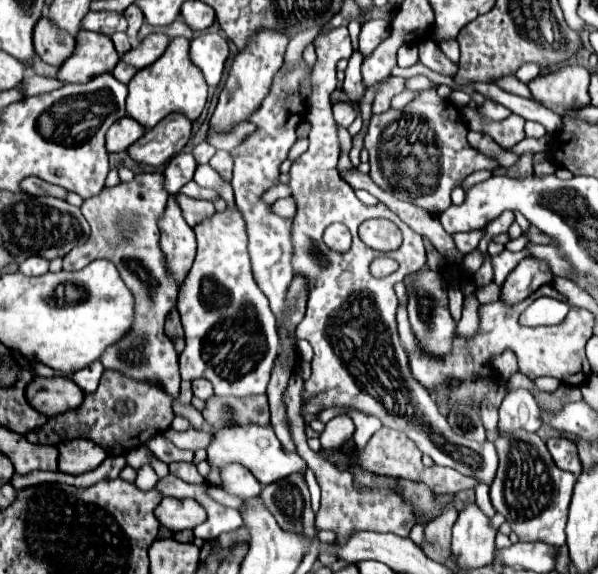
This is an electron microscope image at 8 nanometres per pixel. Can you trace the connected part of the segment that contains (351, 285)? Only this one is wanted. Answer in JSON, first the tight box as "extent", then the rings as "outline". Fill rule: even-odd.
{"extent":[288,27,498,485],"outline":[[[347,27],[330,29],[318,35],[314,45],[318,59],[312,69],[312,93],[306,113],[306,119],[312,123],[310,147],[292,163],[292,179],[288,183],[298,207],[292,223],[292,267],[294,273],[304,275],[310,285],[308,311],[296,327],[296,337],[306,339],[314,349],[312,377],[306,381],[304,389],[304,413],[318,413],[334,405],[356,407],[364,413],[376,415],[382,425],[406,433],[422,453],[434,459],[434,463],[452,467],[468,477],[476,477],[480,483],[490,485],[498,467],[496,447],[490,441],[470,441],[450,429],[446,417],[436,411],[436,403],[428,389],[424,389],[424,385],[412,377],[406,349],[398,339],[398,297],[394,293],[394,283],[402,281],[408,273],[418,271],[418,267],[426,263],[422,237],[400,221],[400,217],[384,203],[366,207],[336,171],[340,145],[336,137],[336,121],[332,117],[330,93],[337,87],[338,61],[353,53],[349,31]],[[372,217],[390,219],[400,227],[404,241],[396,251],[380,253],[358,239],[358,225]],[[334,221],[344,223],[352,233],[352,247],[346,253],[336,253],[322,241],[324,229]],[[378,255],[396,259],[398,271],[382,279],[372,277],[368,265]]]}

